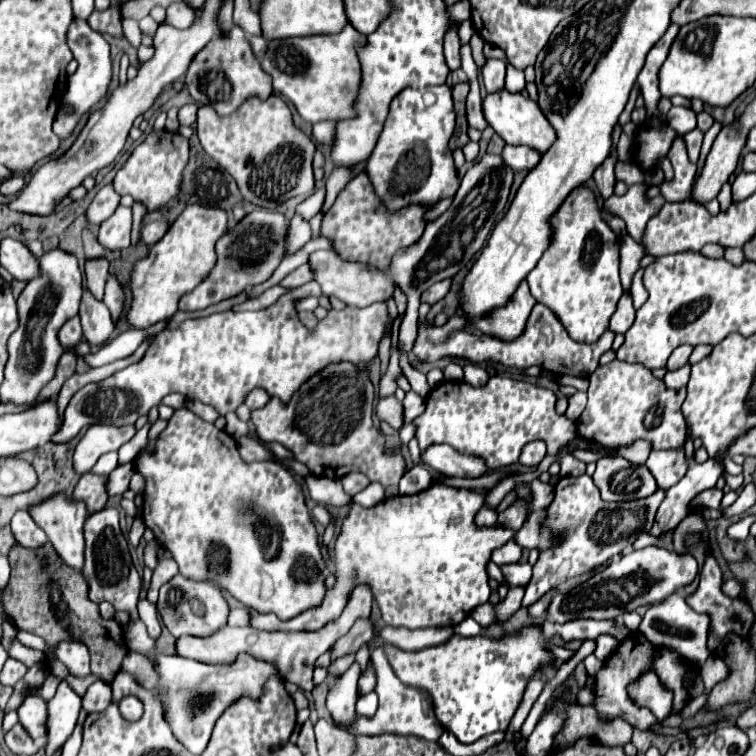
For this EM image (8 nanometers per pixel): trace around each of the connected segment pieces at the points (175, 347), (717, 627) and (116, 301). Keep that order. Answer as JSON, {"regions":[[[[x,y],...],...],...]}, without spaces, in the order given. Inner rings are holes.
{"regions":[[[[315,284],[289,290],[273,306],[259,312],[227,310],[207,318],[185,320],[177,330],[163,330],[139,362],[97,384],[83,386],[71,398],[65,410],[65,422],[53,434],[51,442],[69,442],[81,428],[91,424],[135,424],[139,416],[147,414],[171,392],[197,398],[213,406],[221,416],[237,410],[253,388],[263,388],[285,402],[299,384],[331,362],[349,360],[353,364],[367,364],[375,358],[387,324],[385,302],[375,302],[367,308],[347,306],[345,310],[331,310],[311,334],[299,320],[295,308],[297,292],[303,292],[303,298],[313,296]]],[[[709,556],[705,560],[705,566],[701,568],[699,572],[699,588],[693,596],[687,596],[687,604],[693,608],[693,610],[699,610],[699,612],[707,612],[711,616],[711,636],[709,636],[709,650],[713,650],[719,640],[729,634],[729,632],[735,632],[737,636],[749,636],[749,630],[755,622],[755,614],[751,610],[751,606],[747,602],[743,602],[741,598],[727,598],[723,592],[721,592],[721,570],[719,570],[719,564],[713,556]]],[[[111,274],[109,280],[107,280],[105,300],[103,300],[103,302],[105,302],[105,306],[109,308],[113,322],[119,322],[121,312],[125,310],[125,294],[123,294],[123,286],[121,286],[121,282],[117,280],[115,274]]]]}

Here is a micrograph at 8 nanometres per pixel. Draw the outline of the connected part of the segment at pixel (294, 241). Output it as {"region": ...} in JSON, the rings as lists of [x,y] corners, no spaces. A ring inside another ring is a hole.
{"region":[[[295,216],[289,222],[289,230],[287,230],[287,244],[285,244],[285,256],[295,254],[297,250],[301,250],[311,238],[311,228],[307,222],[303,222],[299,216]]]}

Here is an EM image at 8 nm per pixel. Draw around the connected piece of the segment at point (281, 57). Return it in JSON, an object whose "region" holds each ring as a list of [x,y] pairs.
{"region":[[[347,26],[339,36],[303,36],[295,40],[269,42],[261,66],[273,78],[273,88],[291,100],[303,120],[315,124],[321,120],[355,118],[355,100],[361,88],[361,64],[357,48],[365,36]]]}

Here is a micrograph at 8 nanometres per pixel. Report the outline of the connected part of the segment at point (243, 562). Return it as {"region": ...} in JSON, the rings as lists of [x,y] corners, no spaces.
{"region":[[[179,408],[161,432],[155,452],[145,454],[143,450],[135,460],[135,468],[147,480],[143,492],[145,520],[153,522],[155,538],[173,554],[181,574],[191,580],[207,578],[227,588],[243,604],[277,614],[281,620],[291,620],[309,608],[321,606],[327,590],[321,572],[325,568],[321,538],[305,504],[301,484],[283,466],[275,462],[243,462],[229,434],[201,420],[189,408]]]}

